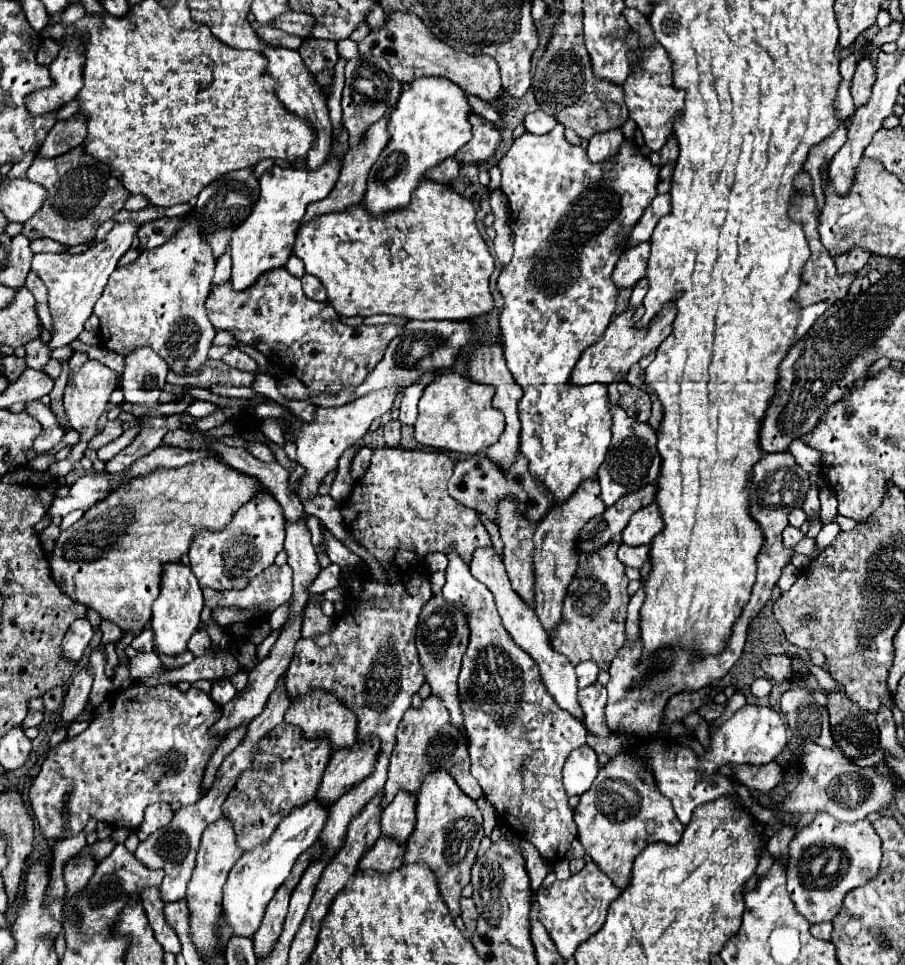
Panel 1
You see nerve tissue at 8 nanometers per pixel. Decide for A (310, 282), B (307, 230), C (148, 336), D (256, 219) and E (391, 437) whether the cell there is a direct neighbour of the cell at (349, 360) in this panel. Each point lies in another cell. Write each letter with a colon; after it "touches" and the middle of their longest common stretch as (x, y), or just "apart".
A: touches (309, 297)
B: touches (333, 307)
C: touches (206, 310)
D: touches (255, 281)
E: apart

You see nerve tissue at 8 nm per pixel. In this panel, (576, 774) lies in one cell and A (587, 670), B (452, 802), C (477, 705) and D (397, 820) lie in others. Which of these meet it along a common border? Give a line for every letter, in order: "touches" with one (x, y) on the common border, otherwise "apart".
A: apart
B: apart
C: touches (562, 769)
D: apart

